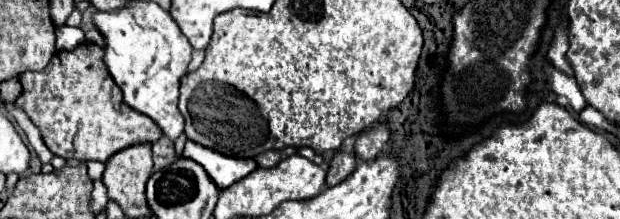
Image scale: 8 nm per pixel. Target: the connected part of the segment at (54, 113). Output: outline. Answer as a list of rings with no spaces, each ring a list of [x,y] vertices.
[[[86,41],[74,51],[58,51],[42,71],[22,73],[24,91],[16,99],[16,105],[22,107],[40,129],[46,147],[66,161],[104,163],[126,147],[154,143],[162,137],[160,127],[156,127],[152,119],[124,107],[120,87],[112,83],[102,57],[102,47]]]

